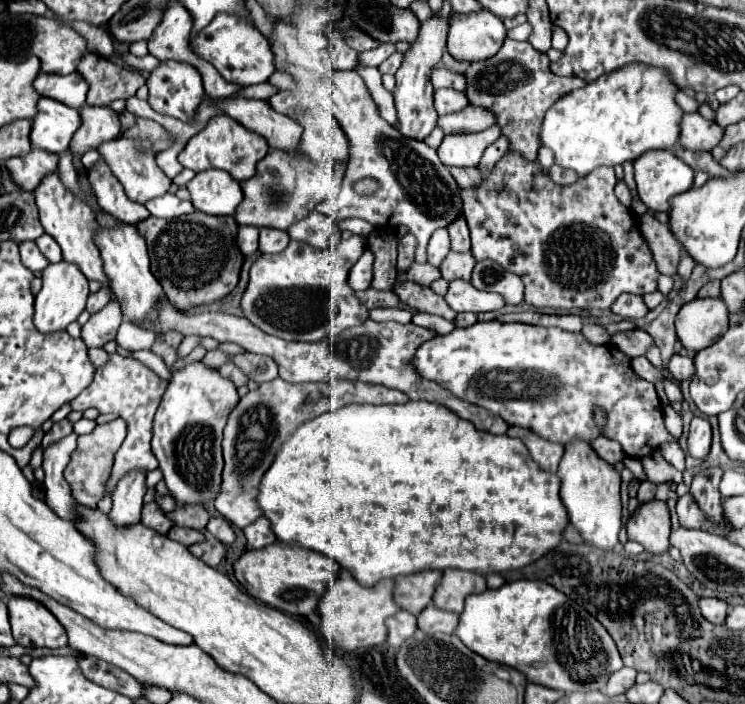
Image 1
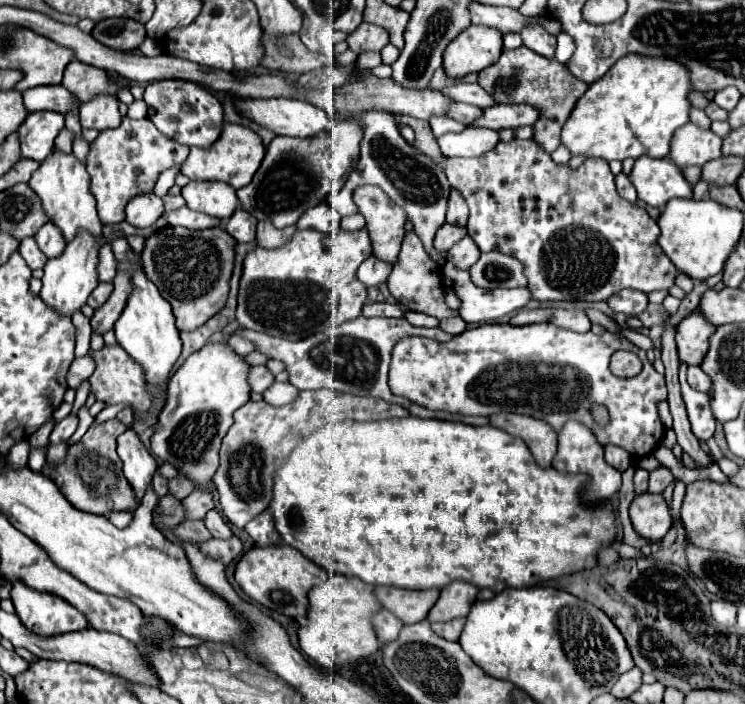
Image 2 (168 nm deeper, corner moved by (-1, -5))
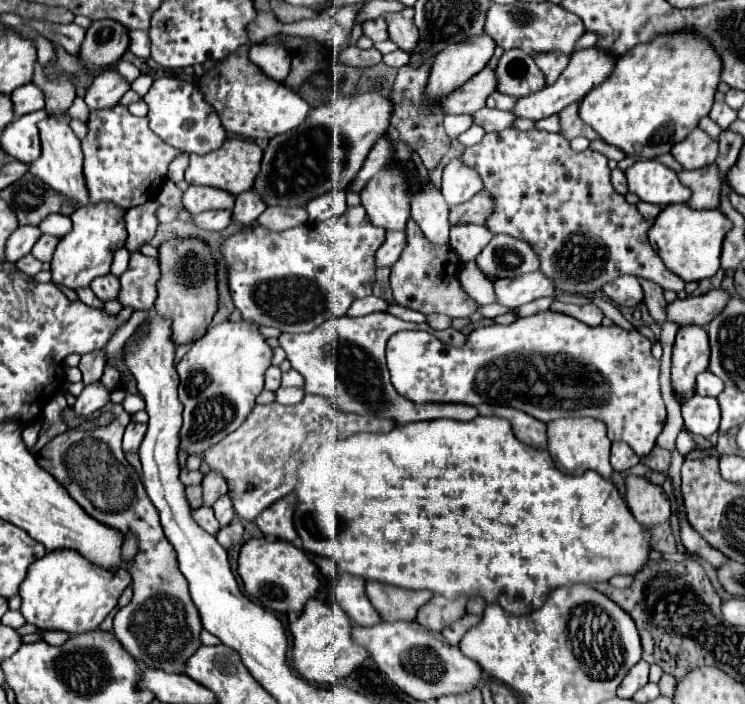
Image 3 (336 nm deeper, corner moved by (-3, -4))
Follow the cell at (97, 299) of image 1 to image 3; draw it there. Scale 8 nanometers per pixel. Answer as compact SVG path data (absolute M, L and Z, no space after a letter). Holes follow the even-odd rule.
M103 275L101 279L93 279L93 283L89 285L91 291L105 303L111 299L117 299L119 295L119 279L115 275Z

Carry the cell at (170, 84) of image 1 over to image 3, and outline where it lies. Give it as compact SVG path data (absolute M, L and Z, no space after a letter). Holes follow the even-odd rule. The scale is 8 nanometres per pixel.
M161 77L155 79L143 101L149 107L149 127L157 137L161 137L171 147L177 147L185 153L207 155L221 147L227 133L221 125L217 111L205 101L201 89L195 83L175 79L175 77Z

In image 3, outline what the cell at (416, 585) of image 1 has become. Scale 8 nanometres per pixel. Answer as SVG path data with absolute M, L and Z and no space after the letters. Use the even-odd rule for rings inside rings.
M367 583L371 605L381 611L385 621L413 621L417 611L433 597L431 591L409 591L385 583Z

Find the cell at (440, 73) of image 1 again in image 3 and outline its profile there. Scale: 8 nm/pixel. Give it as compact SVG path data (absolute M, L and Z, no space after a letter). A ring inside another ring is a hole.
M495 91L495 93L491 93L489 97L487 97L487 107L495 107L495 109L503 109L503 111L509 111L509 109L513 109L513 103L515 103L517 99L513 99L513 97L509 97L509 95L501 95L499 91Z

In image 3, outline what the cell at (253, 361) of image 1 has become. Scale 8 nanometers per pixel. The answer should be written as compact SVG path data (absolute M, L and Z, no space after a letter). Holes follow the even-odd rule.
M291 369L291 371L283 373L281 385L283 385L283 387L303 387L303 379L301 379L301 375L299 375L295 369Z

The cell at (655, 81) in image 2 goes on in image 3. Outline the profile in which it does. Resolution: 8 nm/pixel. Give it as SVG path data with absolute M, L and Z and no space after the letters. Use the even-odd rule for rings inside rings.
M673 35L673 39L653 39L653 43L637 45L637 47L633 47L633 51L627 51L625 55L621 55L621 59L617 59L613 73L599 87L591 89L579 103L579 117L583 119L583 123L593 127L605 143L621 149L625 155L635 155L637 159L655 159L663 153L669 153L671 147L675 143L679 143L681 139L685 139L687 133L697 127L697 121L711 111L713 95L715 95L717 83L719 83L719 73L721 73L721 63L717 63L717 55L713 55L713 51L709 51L709 47L705 47L705 43L701 43L701 39L693 39L693 35Z

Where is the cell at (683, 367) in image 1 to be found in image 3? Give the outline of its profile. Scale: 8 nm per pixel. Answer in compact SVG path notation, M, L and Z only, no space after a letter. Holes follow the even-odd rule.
M705 371L697 377L695 383L695 393L697 395L709 395L709 397L717 397L723 391L723 381L719 377L715 377L713 373Z

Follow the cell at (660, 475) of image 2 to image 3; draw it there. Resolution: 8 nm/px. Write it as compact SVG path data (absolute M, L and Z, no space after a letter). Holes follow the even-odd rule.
M655 447L647 457L645 457L645 465L661 475L667 475L669 465L671 465L671 451Z

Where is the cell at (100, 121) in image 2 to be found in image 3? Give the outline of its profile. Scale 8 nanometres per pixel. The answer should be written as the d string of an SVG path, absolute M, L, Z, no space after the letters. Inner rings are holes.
M105 71L87 89L85 103L89 111L113 109L125 91L129 91L129 83L125 83L117 71Z

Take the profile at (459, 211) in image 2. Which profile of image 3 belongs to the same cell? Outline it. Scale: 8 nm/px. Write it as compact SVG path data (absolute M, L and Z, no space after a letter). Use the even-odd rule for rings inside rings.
M453 159L443 169L441 193L443 193L445 203L449 207L465 203L467 199L471 199L481 189L483 187L481 187L481 179L477 179L477 173L469 171L469 167L461 167L461 163L457 163L457 159Z

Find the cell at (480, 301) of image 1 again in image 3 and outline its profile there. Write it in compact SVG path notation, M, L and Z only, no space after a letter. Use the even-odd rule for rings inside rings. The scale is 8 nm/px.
M535 271L533 275L521 275L517 279L497 279L495 295L499 305L515 309L533 299L555 295L555 289L553 283L549 285L549 279L545 279L545 275L539 275L539 271Z

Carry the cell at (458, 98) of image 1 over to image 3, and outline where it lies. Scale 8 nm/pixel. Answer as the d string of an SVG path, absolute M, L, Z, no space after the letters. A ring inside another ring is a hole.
M483 107L475 113L471 113L471 117L473 117L473 123L481 125L487 133L503 131L503 129L511 127L511 123L515 121L513 115L509 115L509 111L499 111L499 109L489 109L489 107Z

